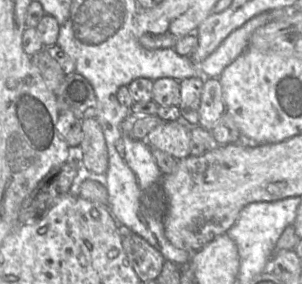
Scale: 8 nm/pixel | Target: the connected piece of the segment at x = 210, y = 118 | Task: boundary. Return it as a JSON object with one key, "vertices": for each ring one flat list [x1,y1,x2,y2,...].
{"vertices":[[205,78,198,126,210,131,225,112,226,105,219,78]]}

